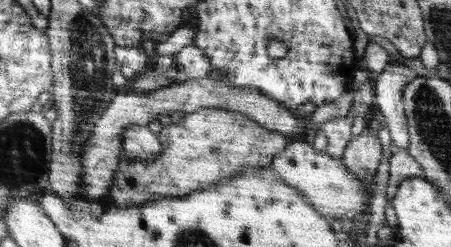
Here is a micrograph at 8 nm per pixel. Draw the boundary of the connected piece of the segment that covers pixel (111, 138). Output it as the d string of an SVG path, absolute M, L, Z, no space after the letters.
M190 78L187 81L176 81L170 87L150 91L150 93L128 93L117 92L111 99L111 103L94 124L93 132L88 138L84 153L83 166L80 172L80 183L82 183L81 199L92 202L102 195L109 193L112 181L115 178L116 168L124 156L123 133L128 126L148 126L150 122L158 120L162 114L169 116L174 112L182 112L184 115L192 114L201 108L212 108L227 110L246 114L252 121L256 121L263 128L285 133L286 136L297 137L304 131L313 127L304 119L294 117L294 112L288 110L283 103L276 102L275 98L262 94L260 89L252 86L232 86L230 83L213 81L209 78Z

